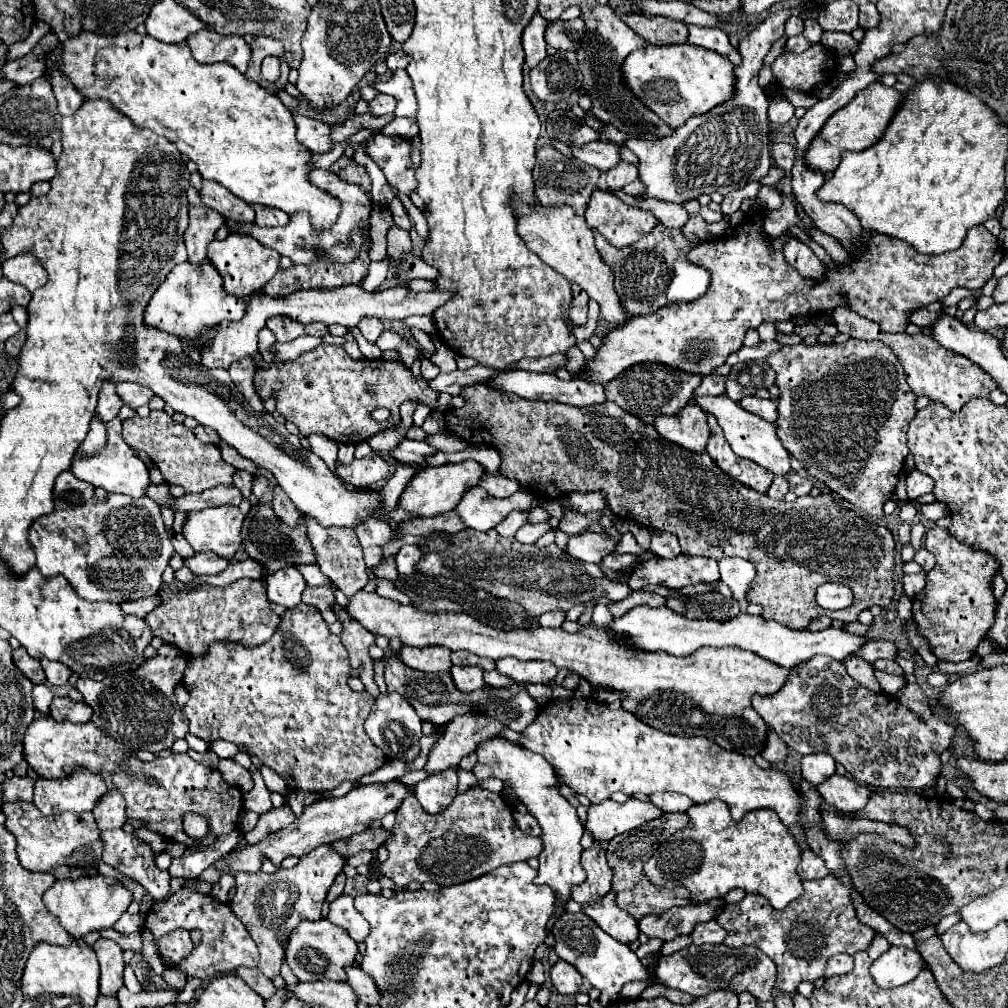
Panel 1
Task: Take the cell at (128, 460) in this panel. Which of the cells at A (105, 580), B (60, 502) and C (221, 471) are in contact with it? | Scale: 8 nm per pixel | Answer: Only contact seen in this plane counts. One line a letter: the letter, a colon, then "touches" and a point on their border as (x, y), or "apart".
A: touches (127, 494)
B: touches (82, 479)
C: touches (123, 437)

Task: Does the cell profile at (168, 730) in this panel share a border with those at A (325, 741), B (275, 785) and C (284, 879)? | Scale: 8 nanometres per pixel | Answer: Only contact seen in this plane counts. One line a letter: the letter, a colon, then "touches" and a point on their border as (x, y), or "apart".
A: touches (186, 719)
B: apart
C: apart

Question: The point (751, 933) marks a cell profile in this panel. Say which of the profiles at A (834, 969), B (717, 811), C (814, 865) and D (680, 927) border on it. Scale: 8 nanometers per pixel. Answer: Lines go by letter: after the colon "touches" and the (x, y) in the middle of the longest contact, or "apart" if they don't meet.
A: touches (834, 955)
B: touches (771, 904)
C: touches (817, 878)
D: touches (721, 912)

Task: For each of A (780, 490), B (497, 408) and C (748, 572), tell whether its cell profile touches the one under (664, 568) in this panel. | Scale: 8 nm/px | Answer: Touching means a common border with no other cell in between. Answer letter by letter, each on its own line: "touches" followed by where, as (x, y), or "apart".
A: apart
B: touches (700, 556)
C: touches (718, 571)

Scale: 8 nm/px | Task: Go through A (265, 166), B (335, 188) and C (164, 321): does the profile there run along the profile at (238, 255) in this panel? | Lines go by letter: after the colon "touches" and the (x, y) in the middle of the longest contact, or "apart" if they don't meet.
A: apart
B: touches (257, 241)
C: touches (222, 280)

